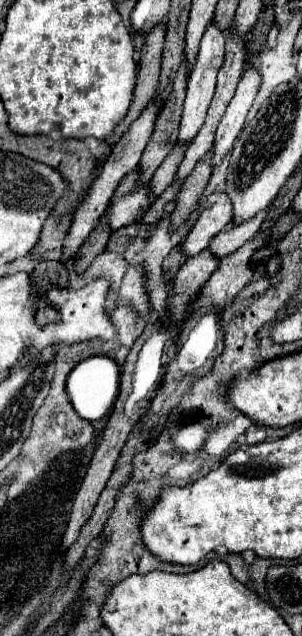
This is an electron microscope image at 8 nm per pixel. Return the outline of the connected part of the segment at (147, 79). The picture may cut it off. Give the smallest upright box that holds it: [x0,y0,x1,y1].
[107,23,165,145]

